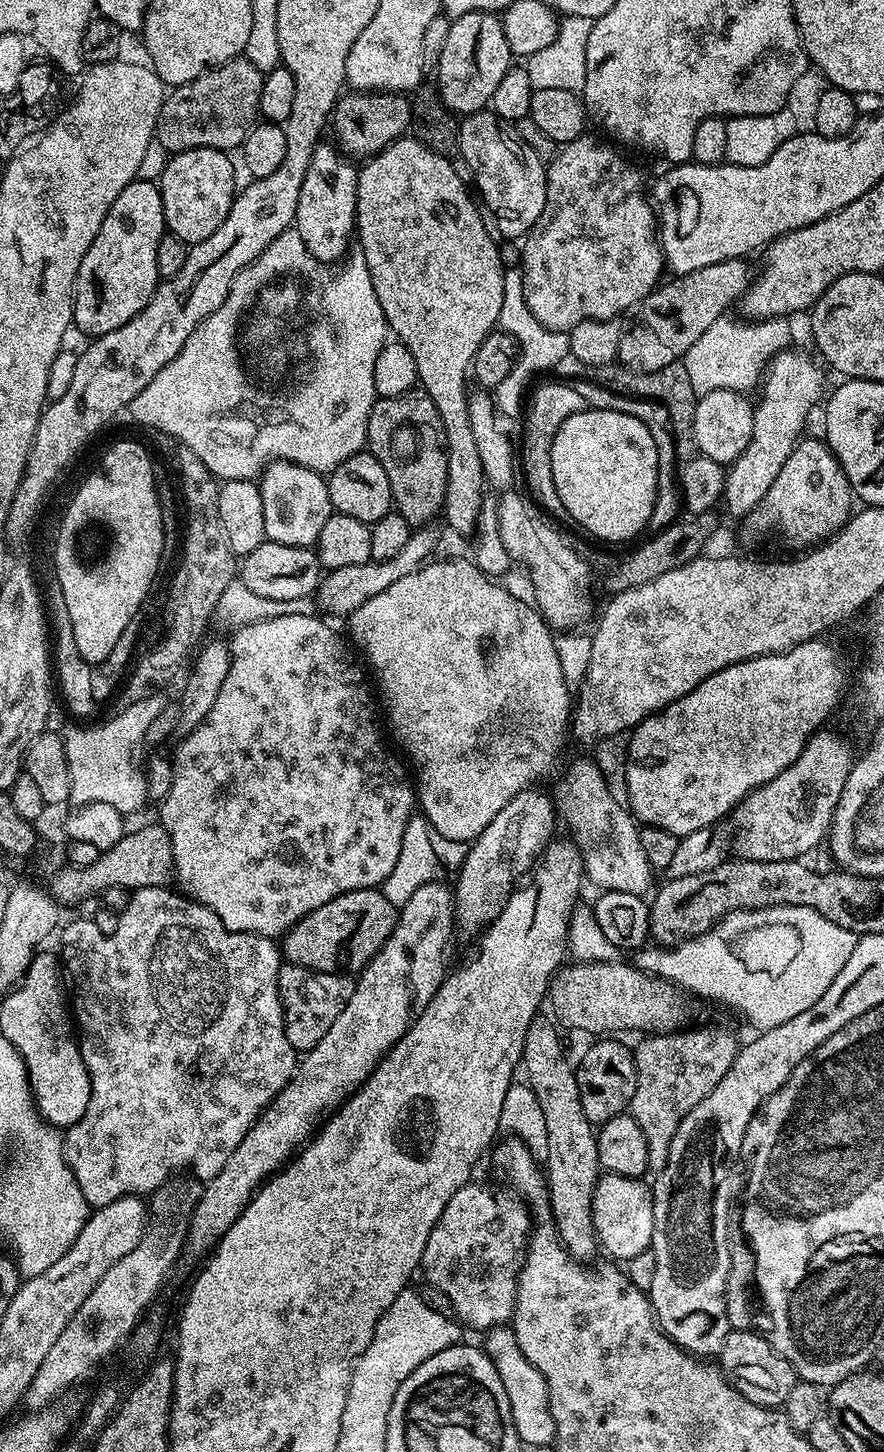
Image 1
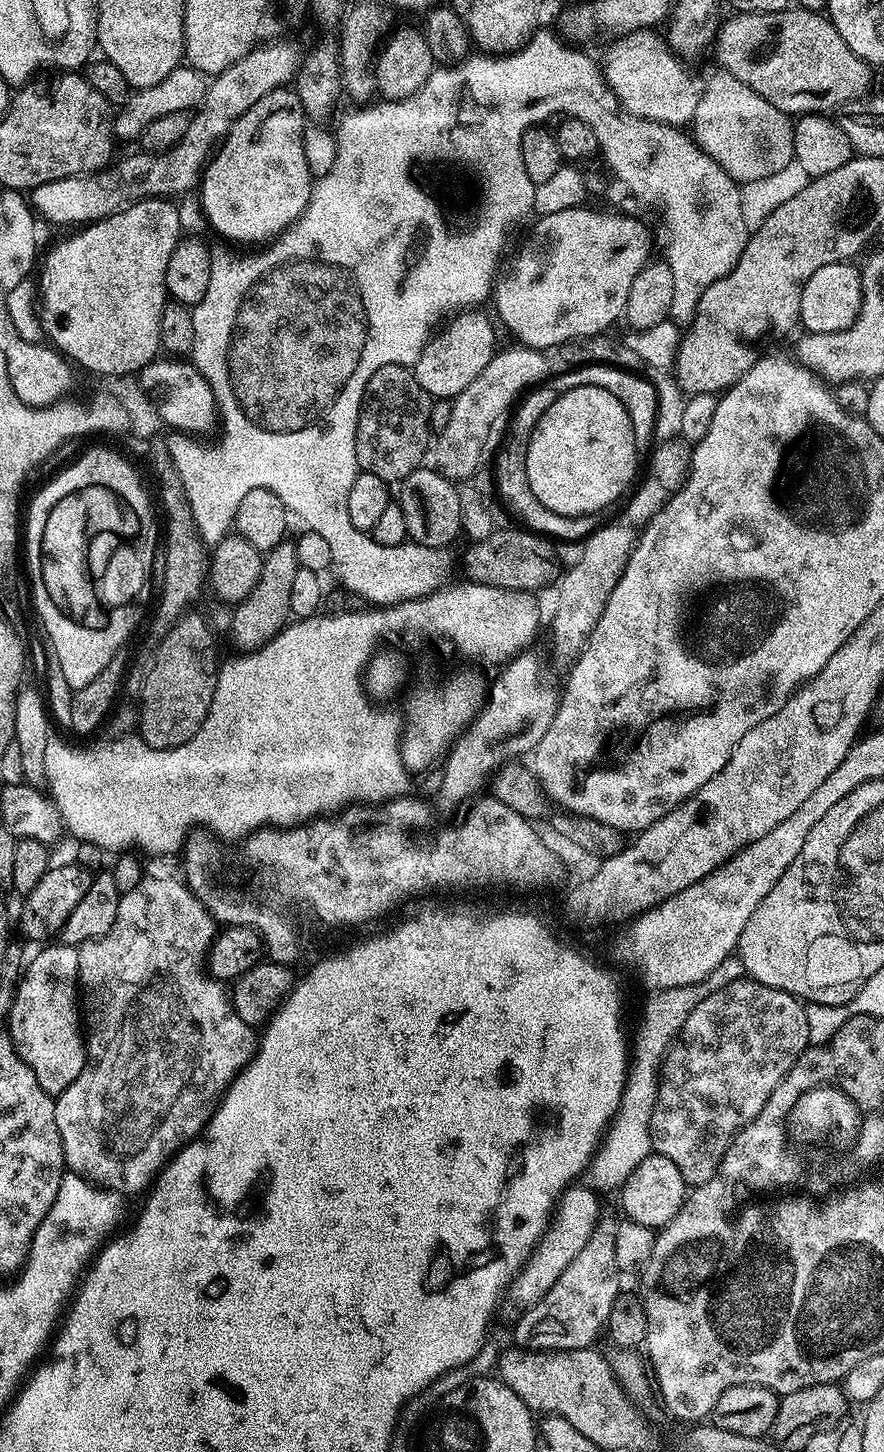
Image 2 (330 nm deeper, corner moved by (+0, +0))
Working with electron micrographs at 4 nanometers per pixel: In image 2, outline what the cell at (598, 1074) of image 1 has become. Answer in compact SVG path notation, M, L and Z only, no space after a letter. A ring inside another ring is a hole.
M601 1215L586 1246L582 1246L582 1251L574 1254L570 1266L558 1274L558 1282L546 1290L544 1297L534 1307L521 1315L524 1317L516 1324L517 1345L533 1350L568 1352L572 1348L586 1348L597 1343L596 1335L605 1331L610 1306L614 1306L614 1298L622 1290L614 1258L617 1239L617 1217Z

